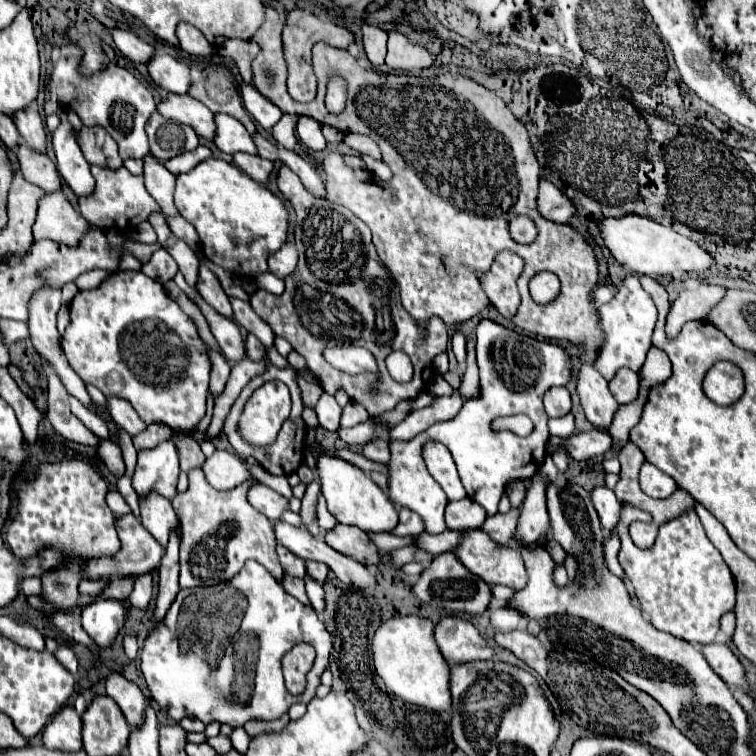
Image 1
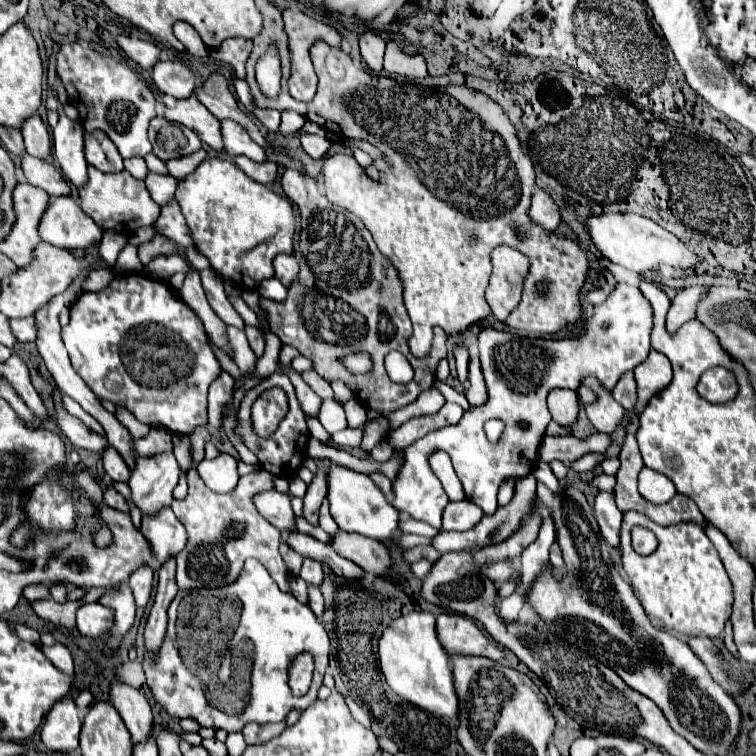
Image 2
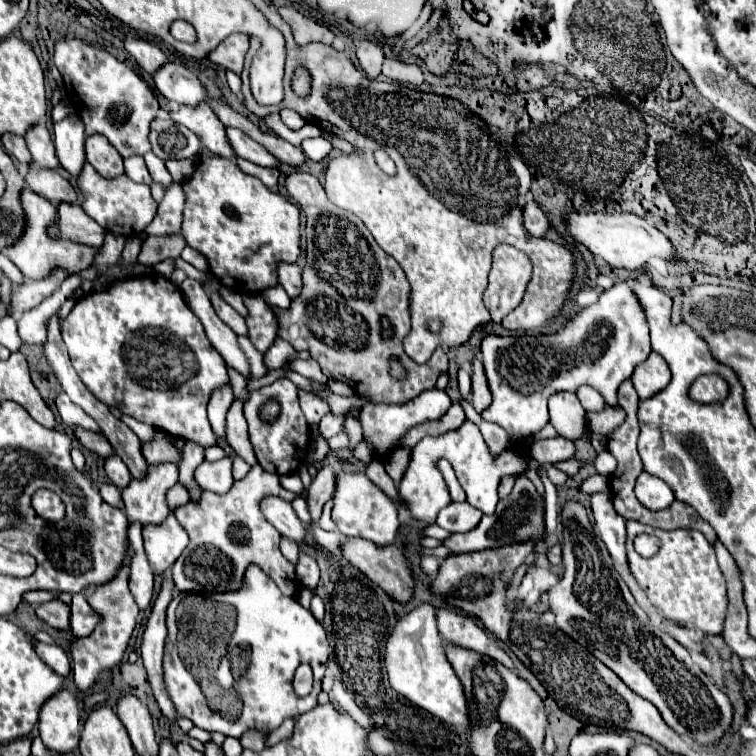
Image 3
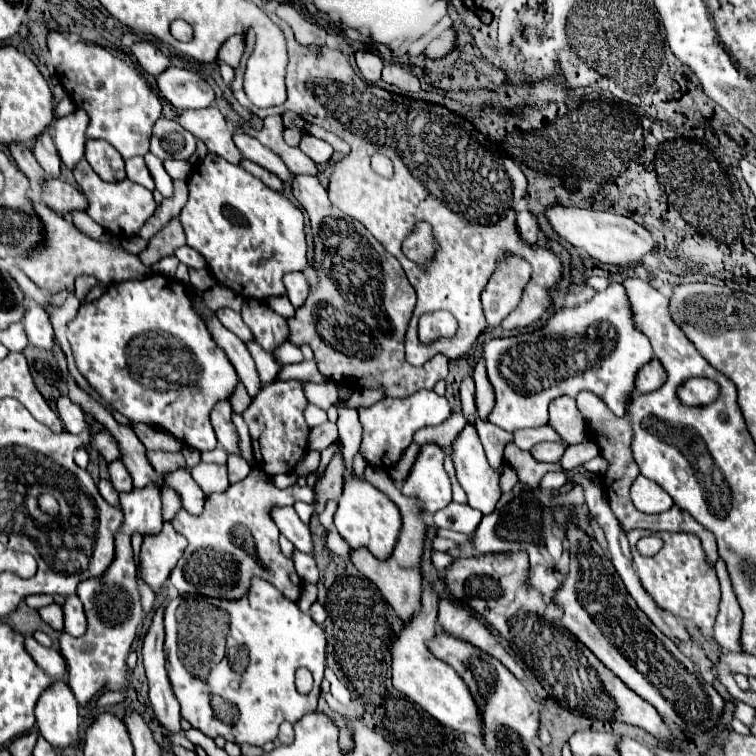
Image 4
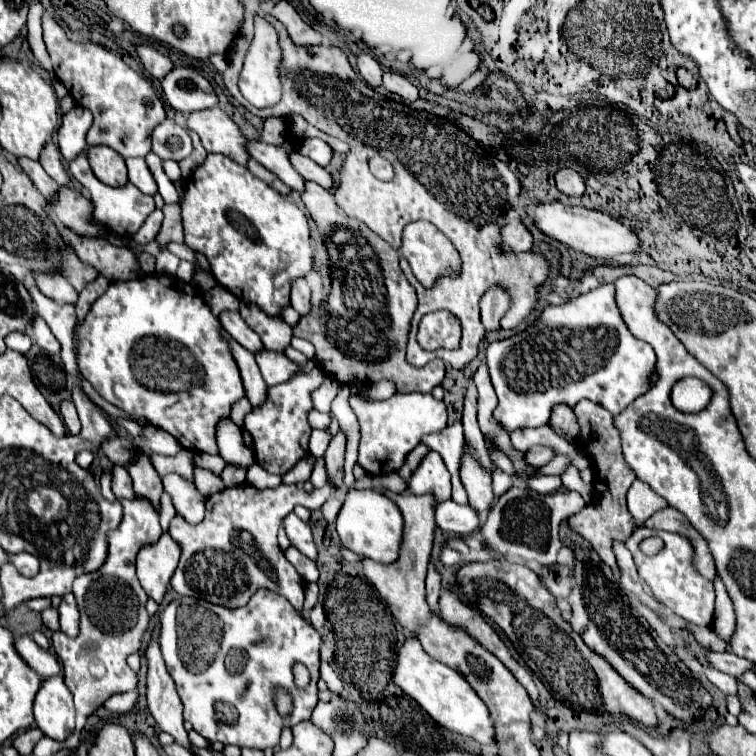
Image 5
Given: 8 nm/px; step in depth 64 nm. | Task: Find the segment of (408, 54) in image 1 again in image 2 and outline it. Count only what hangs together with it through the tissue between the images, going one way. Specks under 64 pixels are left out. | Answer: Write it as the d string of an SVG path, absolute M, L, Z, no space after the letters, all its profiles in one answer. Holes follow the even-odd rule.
M390 42L386 48L384 72L390 76L404 76L404 78L424 78L428 74L426 60L422 56L408 56L394 42Z

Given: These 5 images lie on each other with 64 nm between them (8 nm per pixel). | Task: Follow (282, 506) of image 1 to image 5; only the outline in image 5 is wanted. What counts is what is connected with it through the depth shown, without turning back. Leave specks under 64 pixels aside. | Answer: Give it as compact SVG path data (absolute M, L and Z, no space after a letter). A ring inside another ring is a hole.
M292 512L292 514L288 514L288 516L284 518L282 526L286 528L286 534L288 534L290 542L292 542L302 554L306 554L310 560L316 562L318 550L316 550L316 544L314 544L314 540L312 540L312 532L310 532L308 522L300 520L300 518Z

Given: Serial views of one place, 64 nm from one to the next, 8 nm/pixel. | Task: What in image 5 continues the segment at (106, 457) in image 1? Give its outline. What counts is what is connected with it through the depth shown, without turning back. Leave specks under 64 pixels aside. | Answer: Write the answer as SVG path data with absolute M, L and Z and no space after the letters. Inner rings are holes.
M114 466L114 480L112 480L112 492L118 500L132 500L136 498L132 490L132 478L128 476L128 470L124 466Z

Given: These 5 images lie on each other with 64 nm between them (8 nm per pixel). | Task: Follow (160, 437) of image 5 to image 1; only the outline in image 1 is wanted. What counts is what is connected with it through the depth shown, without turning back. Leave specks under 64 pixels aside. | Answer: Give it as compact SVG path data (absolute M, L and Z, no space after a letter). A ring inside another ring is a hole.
M108 398L108 410L112 412L112 420L128 434L140 434L142 430L146 430L146 424L138 418L134 408L122 398Z

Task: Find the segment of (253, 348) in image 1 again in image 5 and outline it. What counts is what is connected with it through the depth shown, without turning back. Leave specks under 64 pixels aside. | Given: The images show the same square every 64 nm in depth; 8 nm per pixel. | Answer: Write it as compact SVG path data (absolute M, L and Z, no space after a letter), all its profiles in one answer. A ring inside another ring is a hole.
M240 302L240 316L262 338L266 350L284 352L290 346L292 328L282 318L270 318L256 304Z

